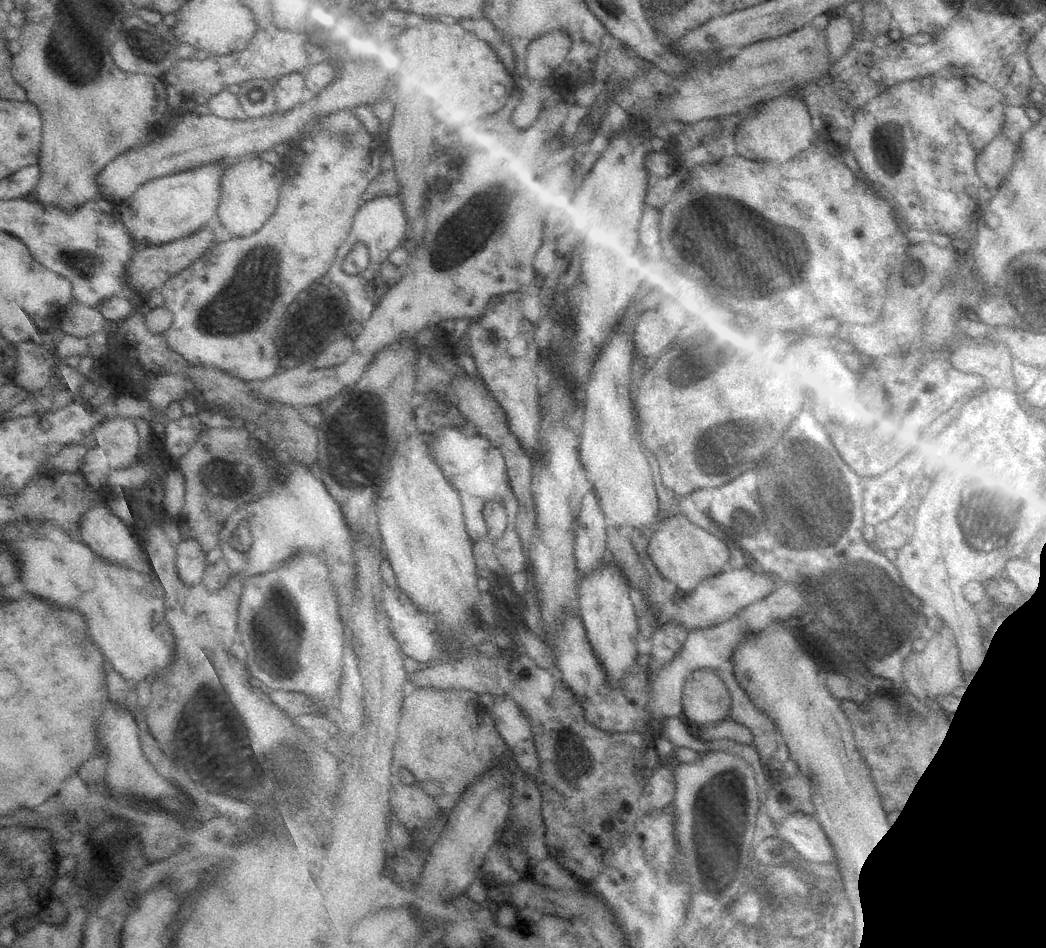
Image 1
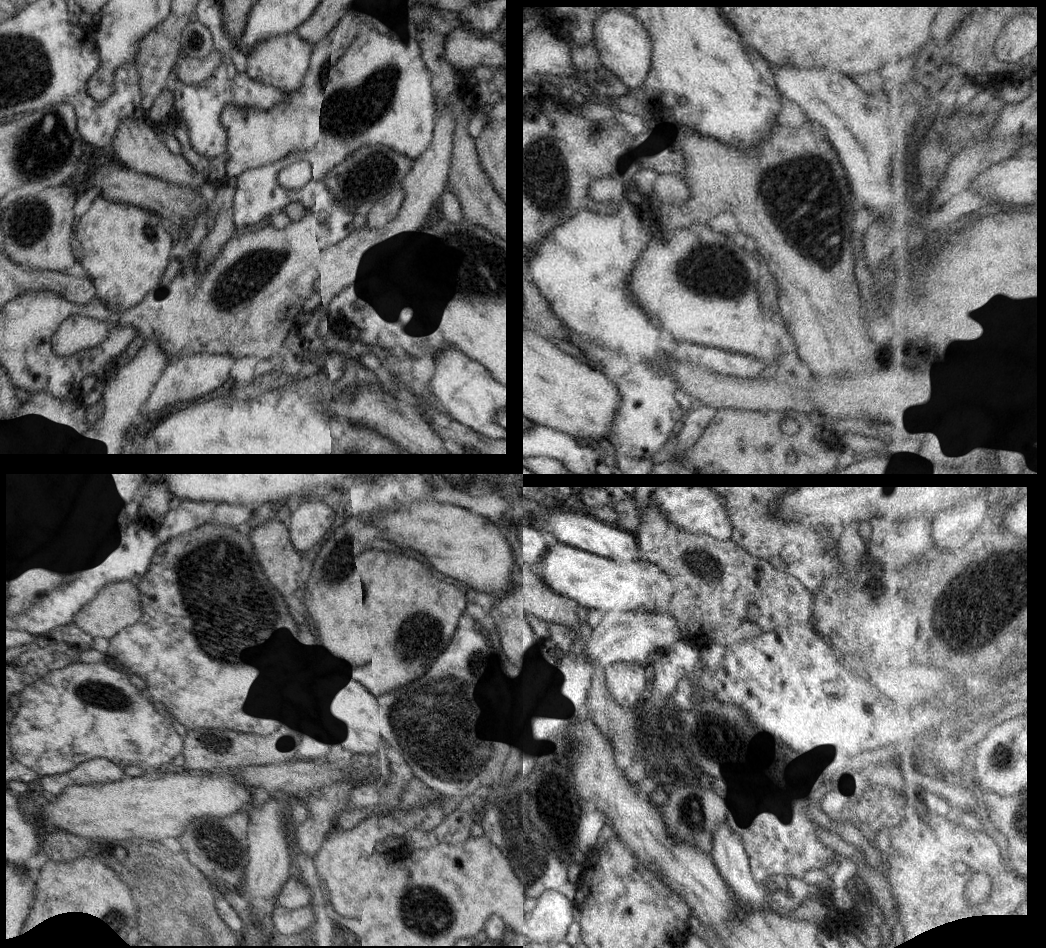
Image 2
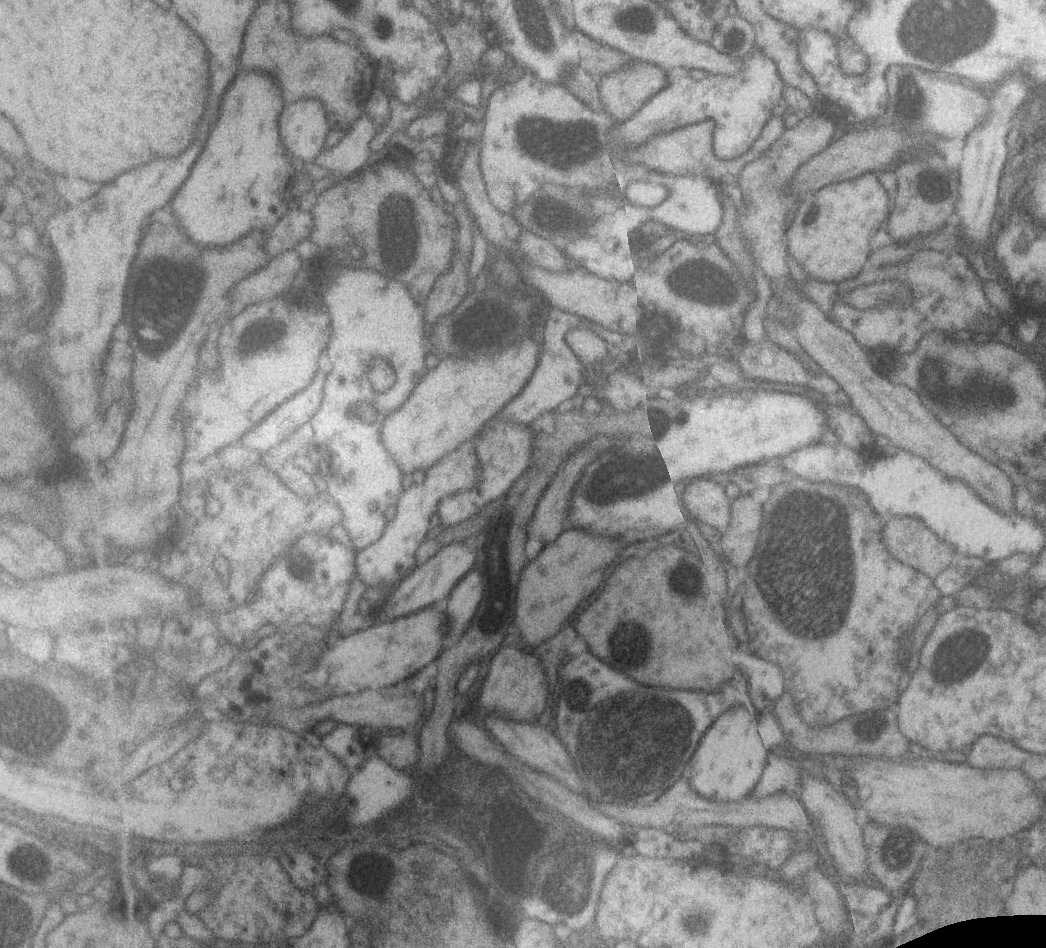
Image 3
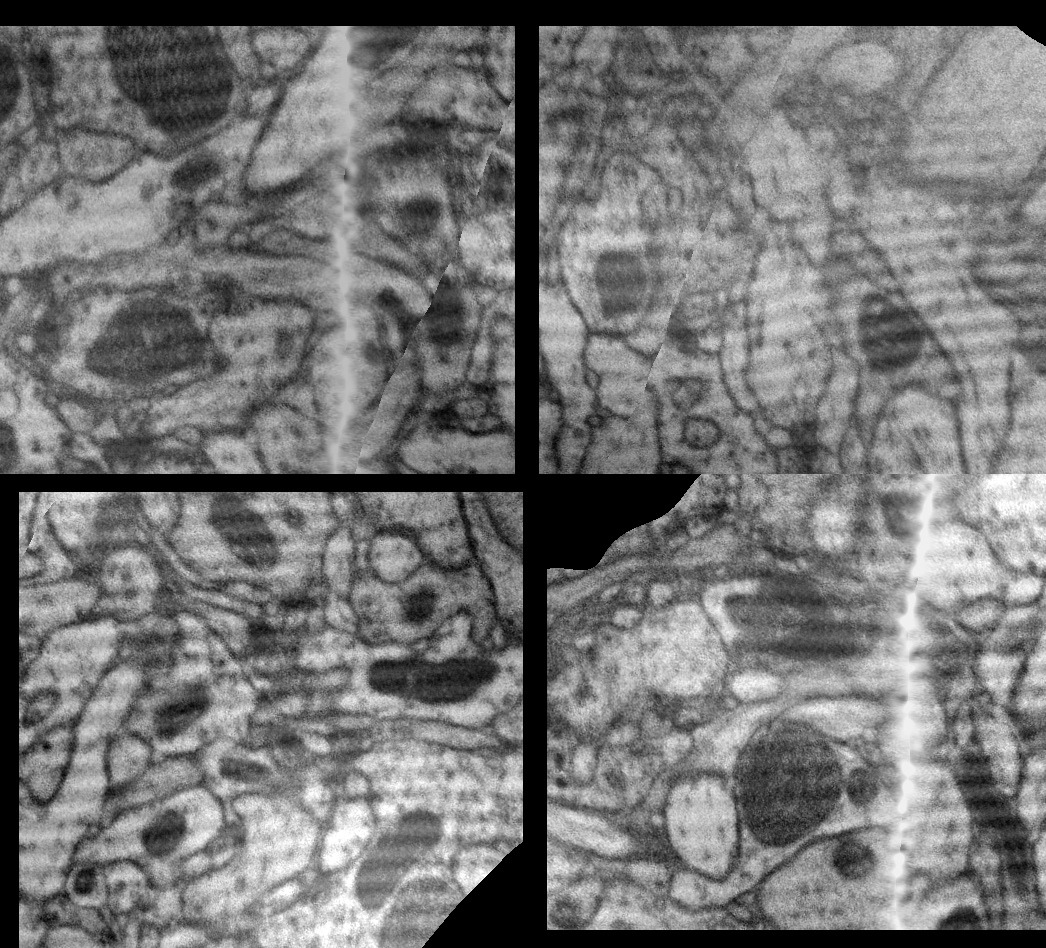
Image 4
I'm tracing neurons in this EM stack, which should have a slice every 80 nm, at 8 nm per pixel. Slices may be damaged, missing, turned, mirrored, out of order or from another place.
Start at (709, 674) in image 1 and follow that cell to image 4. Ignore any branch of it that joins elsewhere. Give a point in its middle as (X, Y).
(980, 616)

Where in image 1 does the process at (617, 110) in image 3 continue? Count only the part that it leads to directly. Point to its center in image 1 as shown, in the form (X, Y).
(251, 186)

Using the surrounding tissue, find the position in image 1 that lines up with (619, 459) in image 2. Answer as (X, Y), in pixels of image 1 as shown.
(484, 620)

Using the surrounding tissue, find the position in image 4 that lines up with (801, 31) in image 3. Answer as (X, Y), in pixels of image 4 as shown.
(34, 934)

